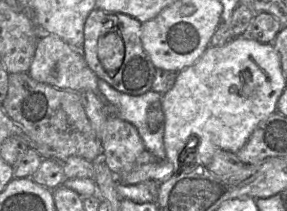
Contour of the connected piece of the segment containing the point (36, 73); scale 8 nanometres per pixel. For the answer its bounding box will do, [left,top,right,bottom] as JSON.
[28,33,100,94]

